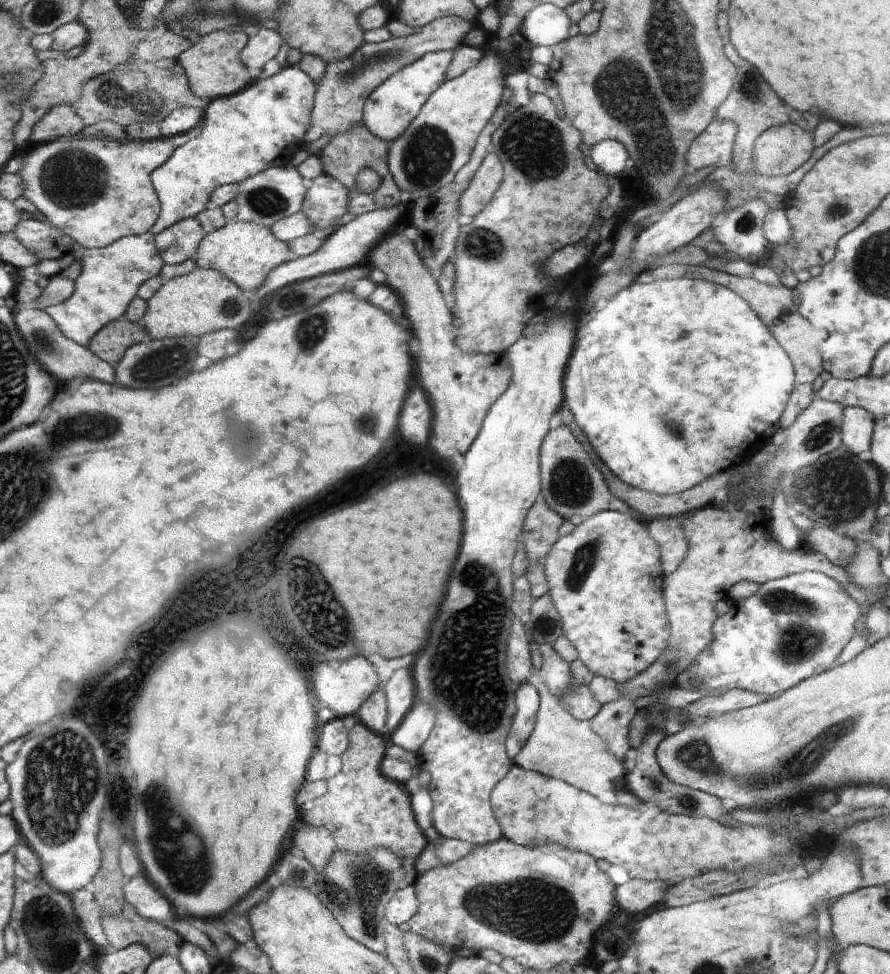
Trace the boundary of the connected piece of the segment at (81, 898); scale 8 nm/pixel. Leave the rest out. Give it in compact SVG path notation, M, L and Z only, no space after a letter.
M86 888L73 893L72 904L74 904L74 912L80 918L80 924L84 928L84 934L91 938L91 942L95 943L96 948L102 952L113 950L108 942L101 921L101 907L95 901L92 889Z

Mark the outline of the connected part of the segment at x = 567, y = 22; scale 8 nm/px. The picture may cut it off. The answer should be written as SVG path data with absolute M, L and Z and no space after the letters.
M539 4L525 14L520 33L533 47L552 47L568 38L572 20L565 9L555 4Z

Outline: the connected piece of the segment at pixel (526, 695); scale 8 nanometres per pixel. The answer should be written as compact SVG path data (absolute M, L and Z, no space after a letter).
M532 681L522 682L514 692L516 698L516 712L510 722L508 738L506 738L506 754L514 758L514 754L522 748L524 740L532 734L536 724L539 709L539 696Z

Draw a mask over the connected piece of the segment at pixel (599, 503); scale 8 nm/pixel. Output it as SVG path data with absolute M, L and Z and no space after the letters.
M560 425L550 429L542 441L539 466L541 476L541 496L550 510L559 514L564 521L572 516L588 517L605 510L613 510L634 516L628 504L616 498L608 488L602 473L592 463L584 447L568 426Z

